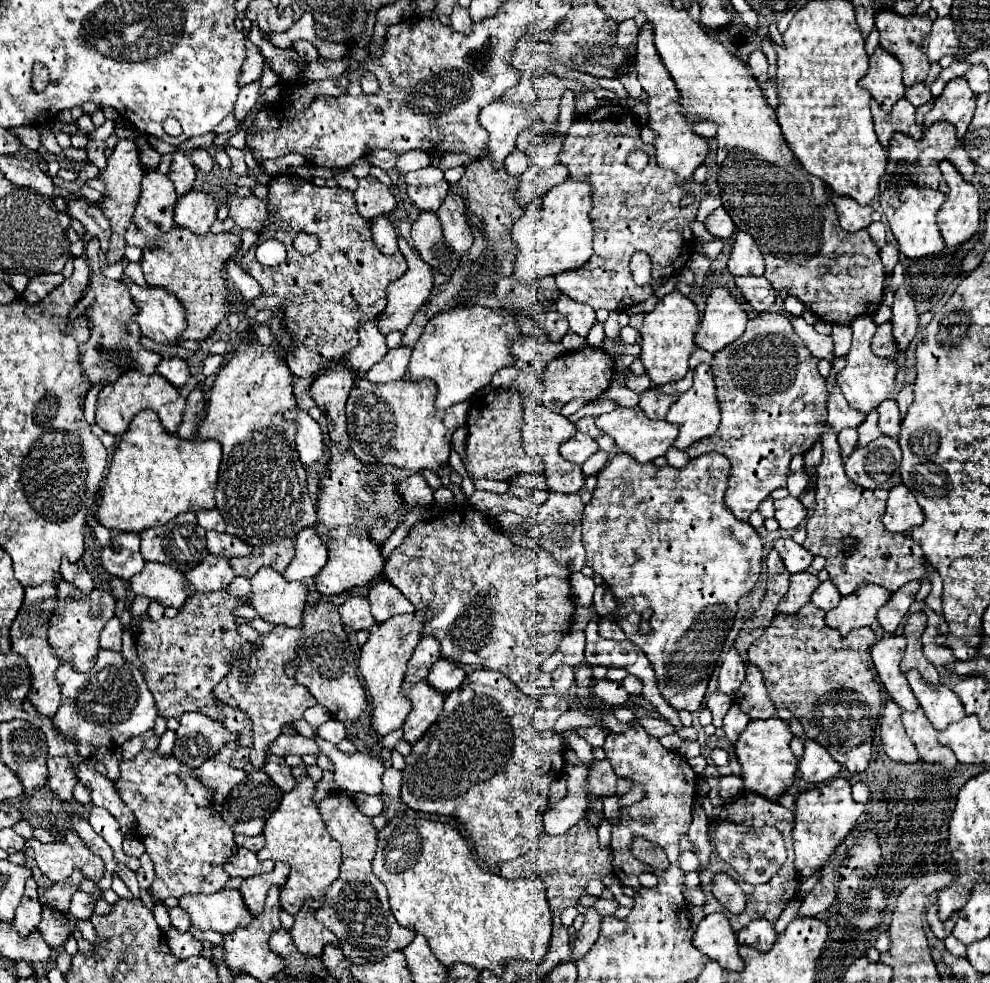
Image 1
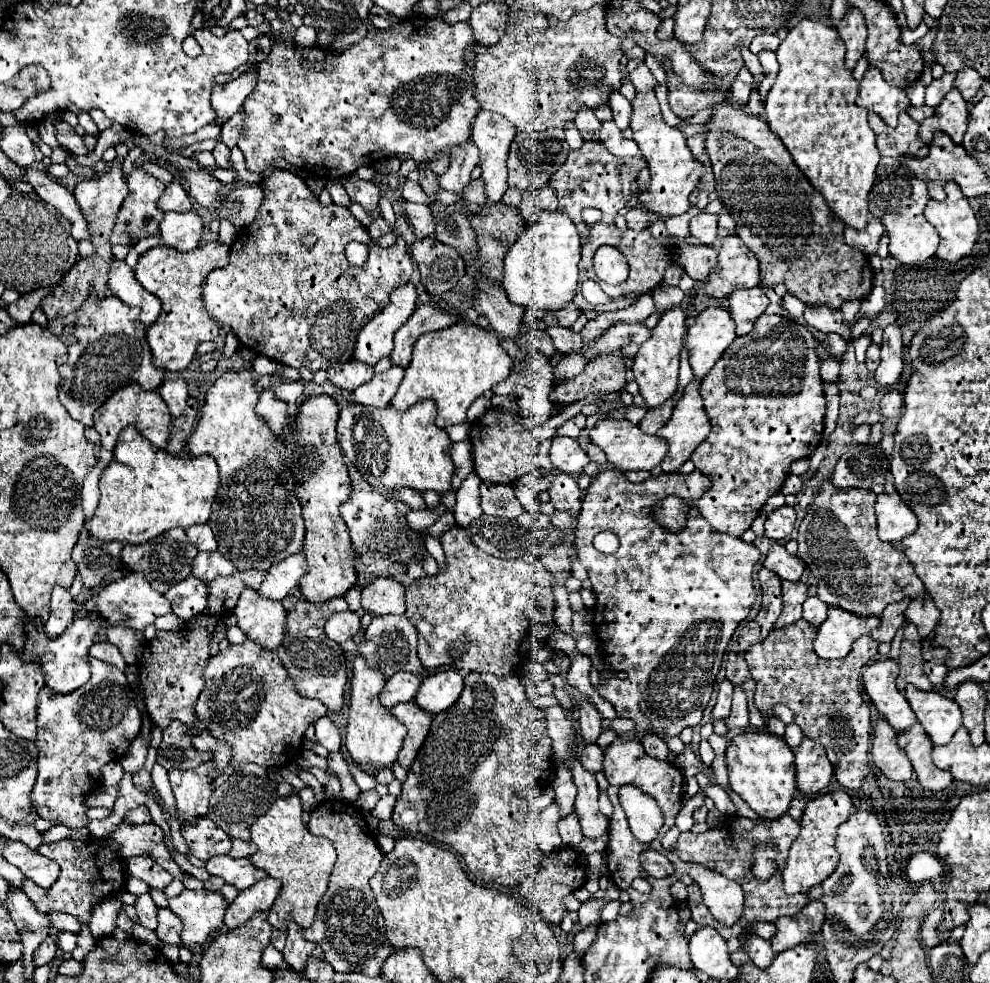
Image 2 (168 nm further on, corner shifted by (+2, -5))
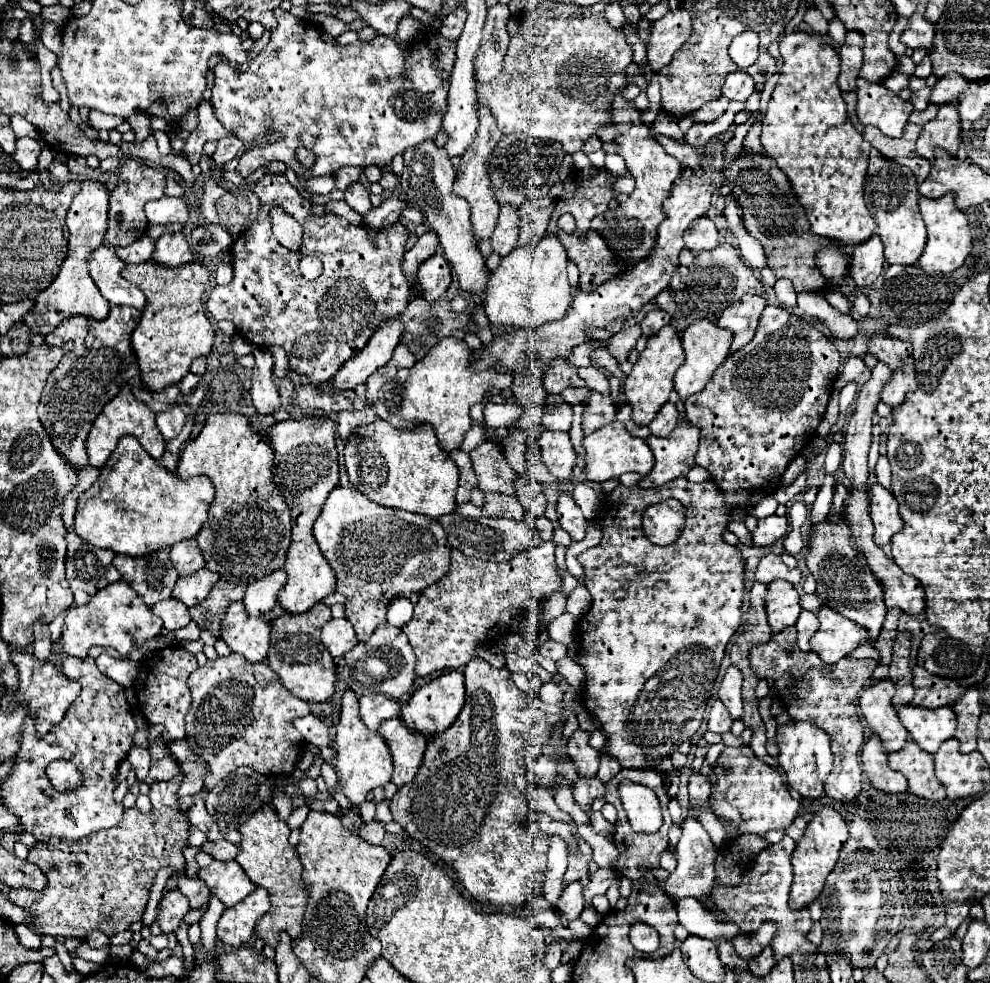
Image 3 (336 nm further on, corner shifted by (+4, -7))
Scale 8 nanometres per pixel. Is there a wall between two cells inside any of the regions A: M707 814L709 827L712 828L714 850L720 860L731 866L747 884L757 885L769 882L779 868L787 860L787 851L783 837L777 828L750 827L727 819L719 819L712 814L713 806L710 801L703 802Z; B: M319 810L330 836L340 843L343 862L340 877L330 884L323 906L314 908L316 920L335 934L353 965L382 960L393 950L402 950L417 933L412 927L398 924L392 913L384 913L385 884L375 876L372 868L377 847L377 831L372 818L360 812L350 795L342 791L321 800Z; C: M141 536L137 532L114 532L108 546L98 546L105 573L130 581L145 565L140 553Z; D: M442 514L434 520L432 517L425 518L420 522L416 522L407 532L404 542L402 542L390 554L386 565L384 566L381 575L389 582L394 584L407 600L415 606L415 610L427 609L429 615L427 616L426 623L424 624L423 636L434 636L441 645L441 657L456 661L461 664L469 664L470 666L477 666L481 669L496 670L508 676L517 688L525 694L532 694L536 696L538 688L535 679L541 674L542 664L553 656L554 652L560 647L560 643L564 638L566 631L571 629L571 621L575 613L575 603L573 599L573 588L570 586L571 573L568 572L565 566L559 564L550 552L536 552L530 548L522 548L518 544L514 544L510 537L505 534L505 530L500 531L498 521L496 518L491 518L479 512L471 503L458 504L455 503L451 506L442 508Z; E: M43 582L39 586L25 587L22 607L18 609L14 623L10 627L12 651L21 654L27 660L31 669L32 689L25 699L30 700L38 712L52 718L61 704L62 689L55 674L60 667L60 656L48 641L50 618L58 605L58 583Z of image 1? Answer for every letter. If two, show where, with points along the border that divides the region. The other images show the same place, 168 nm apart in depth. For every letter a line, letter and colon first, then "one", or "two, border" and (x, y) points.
A: one
B: one
C: one
D: one
E: one

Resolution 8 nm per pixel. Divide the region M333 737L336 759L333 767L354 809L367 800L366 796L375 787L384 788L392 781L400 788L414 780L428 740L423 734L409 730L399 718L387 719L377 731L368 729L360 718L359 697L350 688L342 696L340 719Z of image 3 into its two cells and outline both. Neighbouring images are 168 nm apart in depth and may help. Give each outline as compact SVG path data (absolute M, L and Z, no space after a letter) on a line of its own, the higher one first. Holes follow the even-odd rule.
M346 688L342 696L341 712L338 726L333 733L335 750L334 768L343 786L343 793L351 803L351 807L358 809L366 801L366 796L375 787L384 786L391 781L393 772L393 759L391 759L390 746L377 731L366 727L360 718L359 697L350 688Z
M399 718L387 719L377 732L384 738L387 746L390 746L394 764L391 781L399 788L405 786L416 776L428 739L423 734L409 730Z

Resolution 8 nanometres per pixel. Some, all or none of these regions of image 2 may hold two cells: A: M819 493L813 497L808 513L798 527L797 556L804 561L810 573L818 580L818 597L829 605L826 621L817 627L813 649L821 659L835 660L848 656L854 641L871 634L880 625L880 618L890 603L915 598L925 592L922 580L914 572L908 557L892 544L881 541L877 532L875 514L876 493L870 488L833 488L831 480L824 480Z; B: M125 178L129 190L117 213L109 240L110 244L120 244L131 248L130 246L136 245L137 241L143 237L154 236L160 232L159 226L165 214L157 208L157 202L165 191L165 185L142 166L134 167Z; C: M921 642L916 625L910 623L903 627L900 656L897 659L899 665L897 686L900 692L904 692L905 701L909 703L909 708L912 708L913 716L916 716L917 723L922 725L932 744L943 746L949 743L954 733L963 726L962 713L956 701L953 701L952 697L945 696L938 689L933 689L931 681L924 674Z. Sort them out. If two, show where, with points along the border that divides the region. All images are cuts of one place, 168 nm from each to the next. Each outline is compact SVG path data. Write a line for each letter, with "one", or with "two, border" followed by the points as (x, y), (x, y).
A: two, border (829, 606), (833, 605), (846, 609), (858, 616), (877, 616), (879, 618)
B: one
C: two, border (932, 689), (921, 690), (909, 683), (903, 691)

